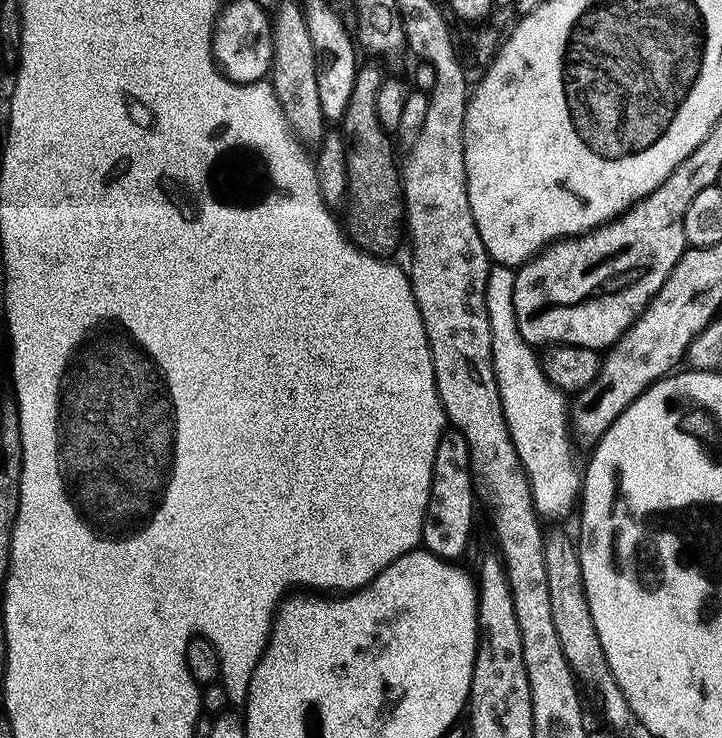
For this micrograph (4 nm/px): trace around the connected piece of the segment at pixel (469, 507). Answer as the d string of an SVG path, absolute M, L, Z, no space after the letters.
M453 428L447 429L440 436L432 467L431 496L428 499L421 536L421 543L427 551L445 560L461 559L472 528L474 514L472 488L474 489L474 478L471 474L468 443L459 431Z

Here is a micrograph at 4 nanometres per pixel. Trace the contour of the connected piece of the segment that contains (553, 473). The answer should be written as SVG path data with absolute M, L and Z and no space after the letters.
M493 263L488 270L488 277L486 278L486 314L490 318L490 346L492 347L492 365L494 366L494 374L498 382L498 394L502 398L502 410L506 418L506 426L510 430L510 438L514 442L514 450L518 450L518 458L524 467L526 478L530 482L530 490L532 491L532 501L536 507L537 513L545 521L556 522L559 516L564 516L568 511L575 509L578 504L578 497L582 492L582 472L578 467L576 469L576 456L572 453L574 449L574 437L570 431L570 404L566 399L565 393L559 392L555 386L546 378L546 374L540 365L540 358L537 349L526 342L526 338L522 338L522 334L518 330L518 318L514 318L514 278L515 271L507 264Z

